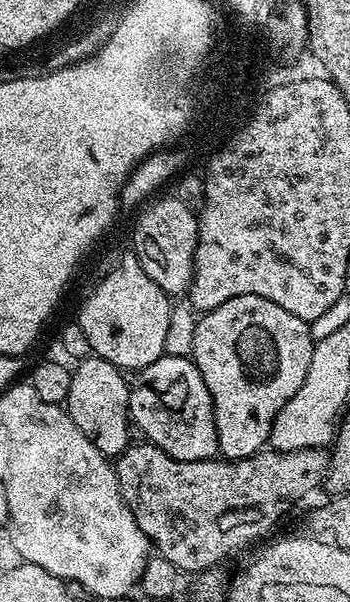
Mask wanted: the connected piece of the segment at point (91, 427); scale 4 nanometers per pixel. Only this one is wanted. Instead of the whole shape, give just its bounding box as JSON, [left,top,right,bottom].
[64,355,132,459]

